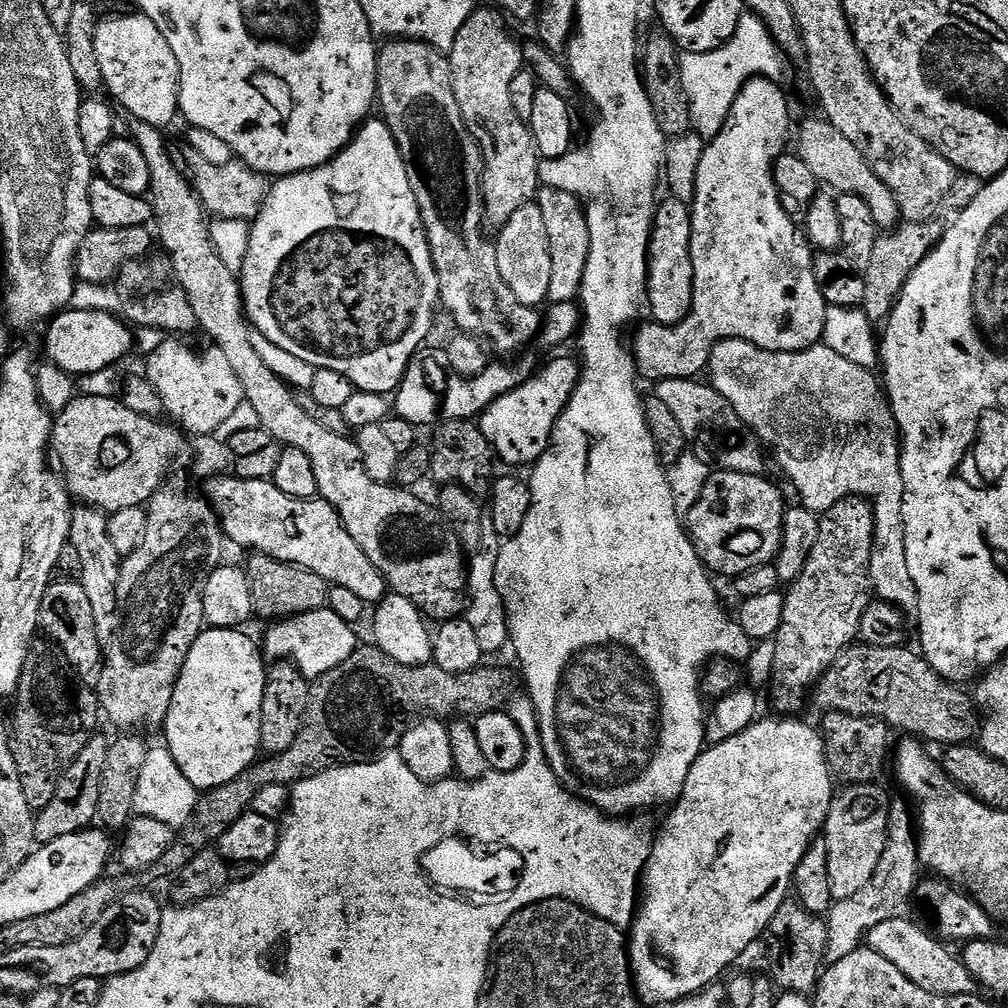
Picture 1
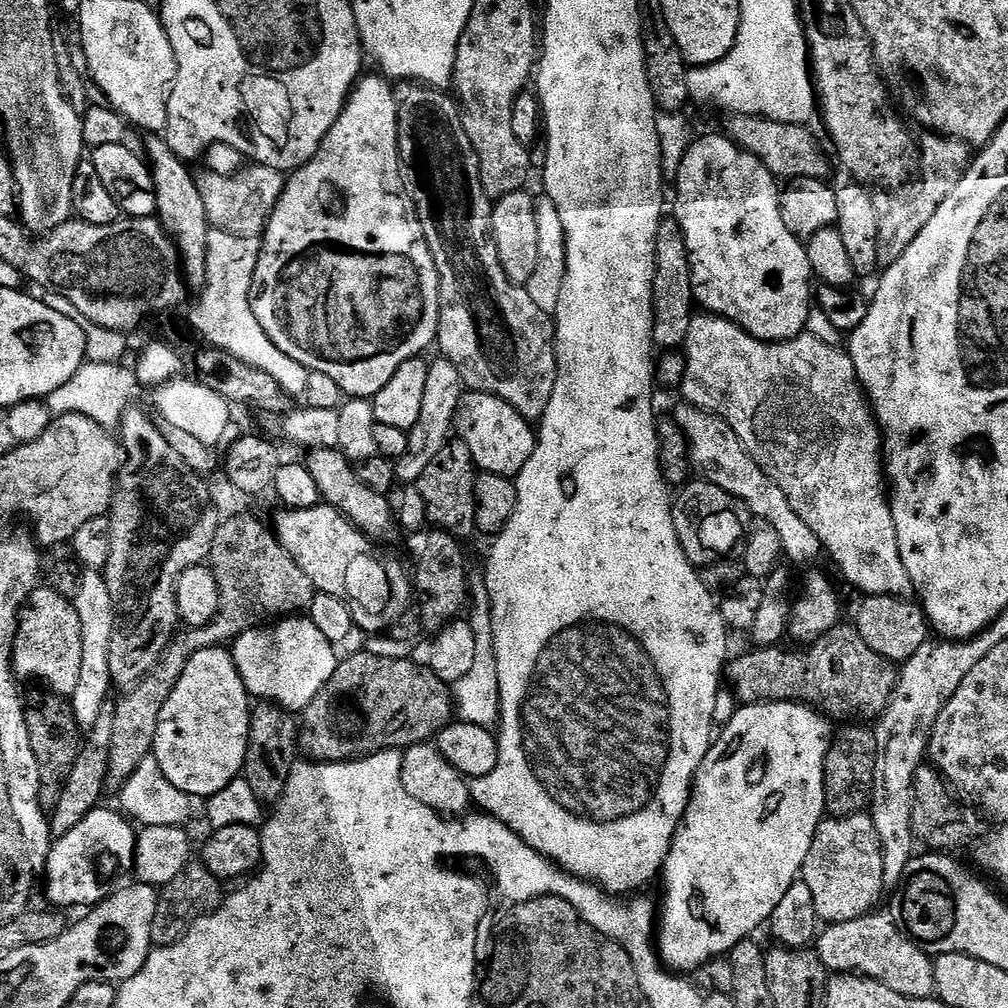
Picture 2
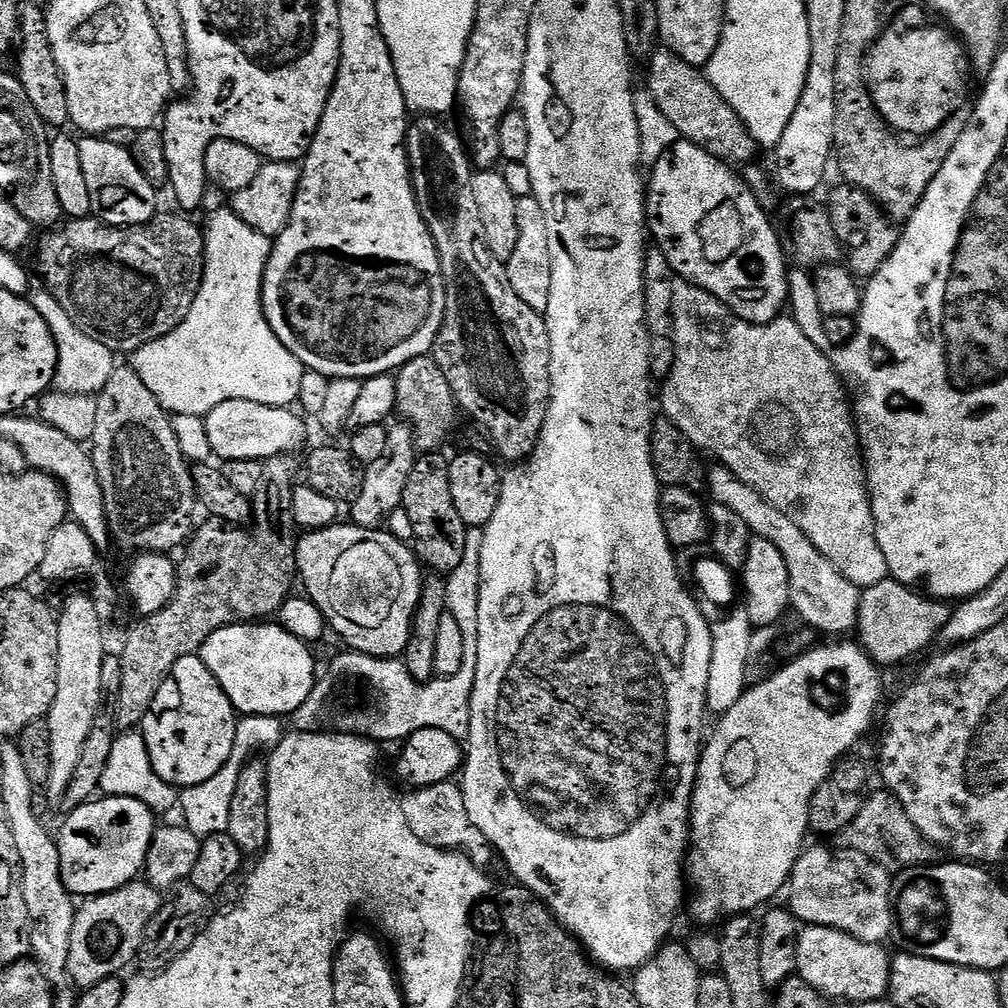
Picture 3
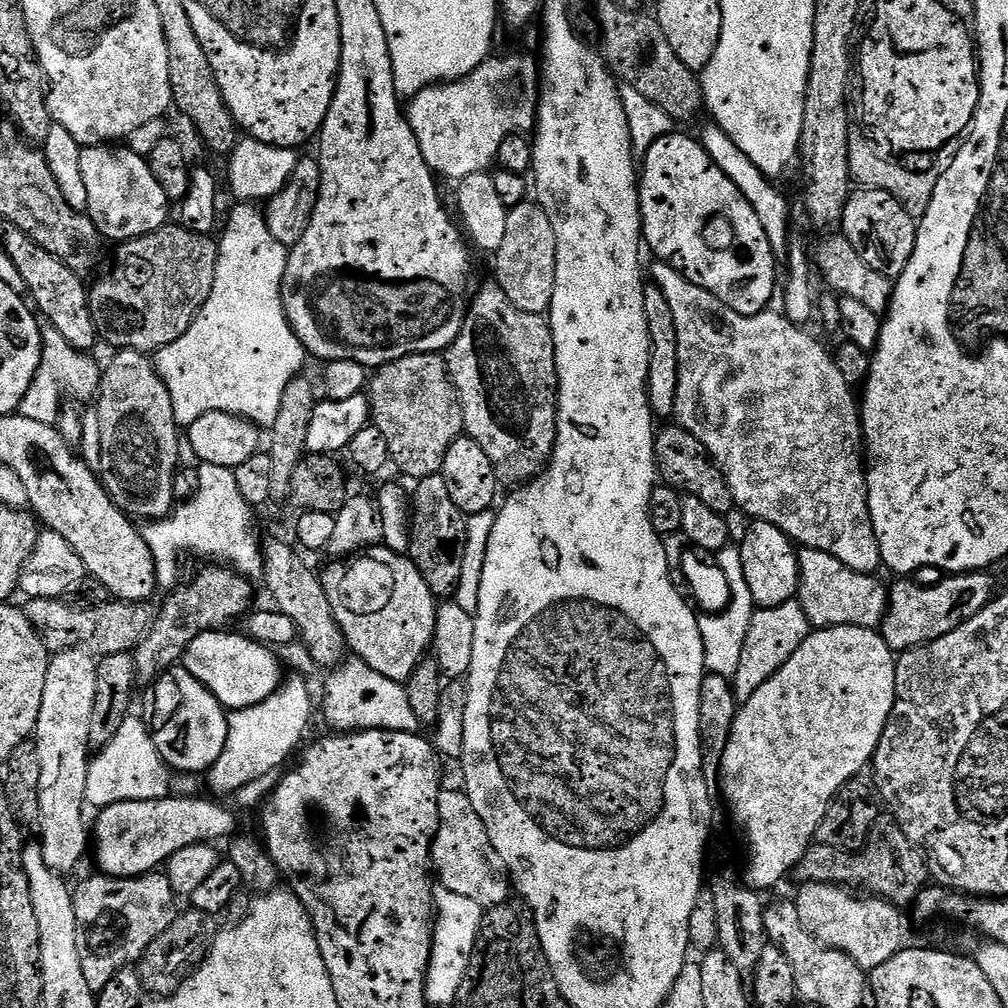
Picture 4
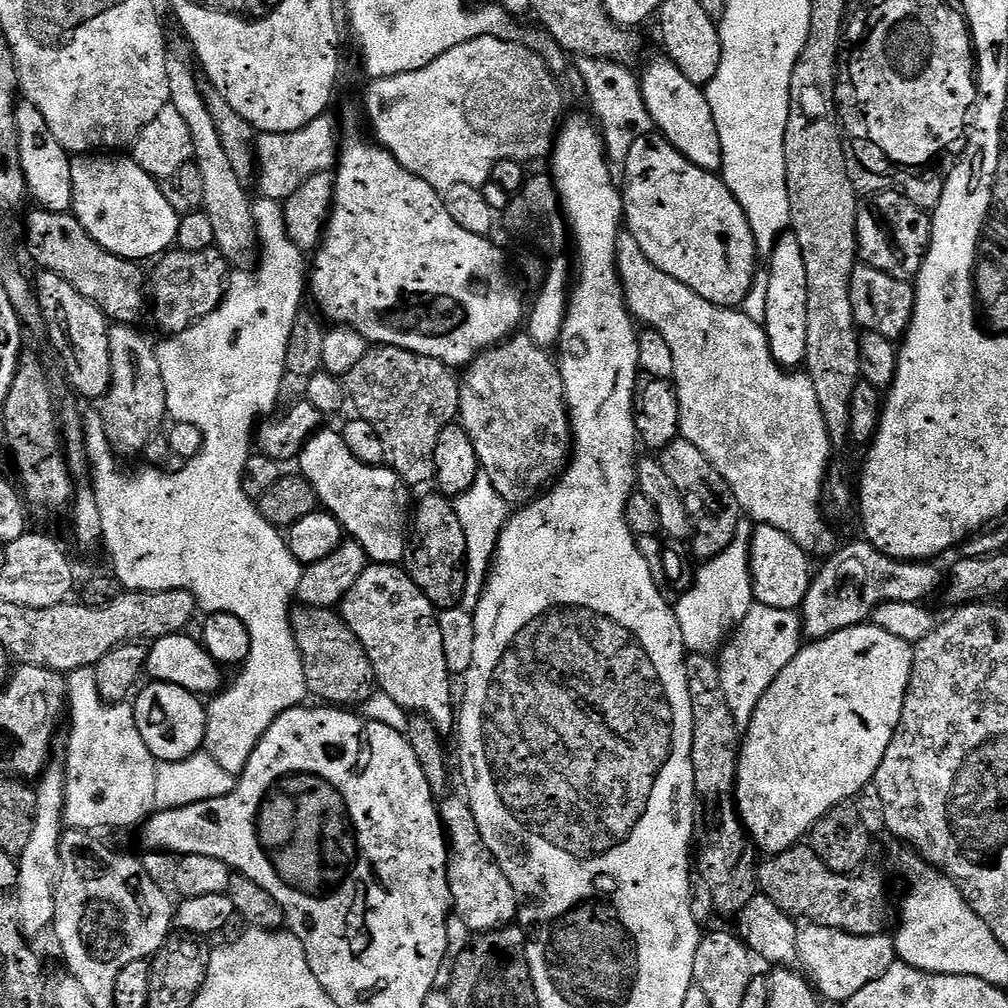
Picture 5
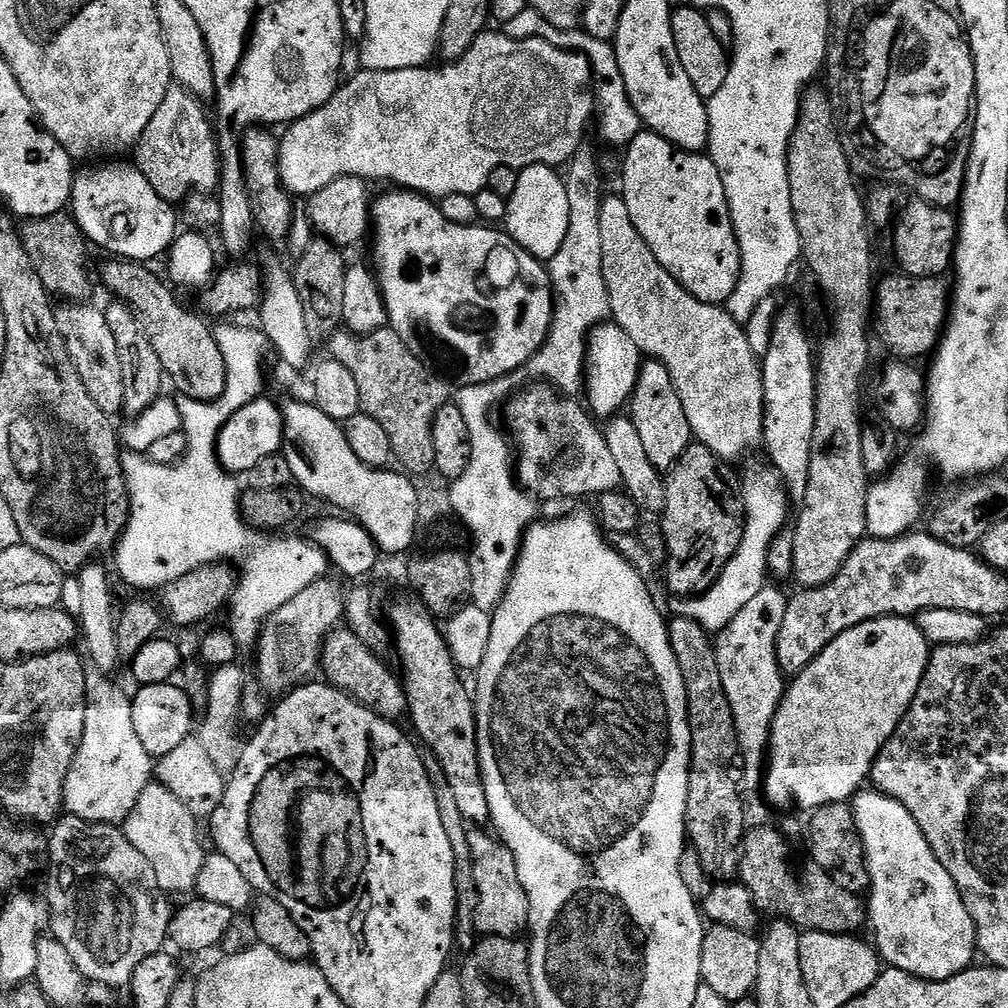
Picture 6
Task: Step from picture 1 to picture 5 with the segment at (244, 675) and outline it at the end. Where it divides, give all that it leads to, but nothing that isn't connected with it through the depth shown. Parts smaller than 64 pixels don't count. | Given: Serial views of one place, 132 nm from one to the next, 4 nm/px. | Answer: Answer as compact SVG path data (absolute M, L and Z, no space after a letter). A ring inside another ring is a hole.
M159 682L146 684L139 689L134 707L136 725L153 756L161 762L190 759L199 753L205 747L204 737L207 734L208 720L205 705L200 705L201 697L195 692L187 692L182 686Z

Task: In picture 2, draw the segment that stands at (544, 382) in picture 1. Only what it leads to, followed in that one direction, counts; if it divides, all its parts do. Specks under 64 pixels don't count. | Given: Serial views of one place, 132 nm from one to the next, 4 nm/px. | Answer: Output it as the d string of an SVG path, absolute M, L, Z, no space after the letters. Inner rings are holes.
M471 390L465 391L458 402L454 432L459 443L465 444L470 450L480 472L509 478L519 476L522 466L530 462L538 435L537 429L520 416L510 402L502 402L502 398L497 396Z

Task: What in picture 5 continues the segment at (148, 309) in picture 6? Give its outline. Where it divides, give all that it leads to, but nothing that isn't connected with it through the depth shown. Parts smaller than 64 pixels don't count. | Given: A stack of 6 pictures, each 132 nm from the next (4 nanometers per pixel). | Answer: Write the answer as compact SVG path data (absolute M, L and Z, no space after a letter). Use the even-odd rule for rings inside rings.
M35 210L28 216L28 240L33 244L32 256L41 265L45 272L53 272L63 278L65 284L69 284L75 292L82 294L91 304L96 304L103 310L109 321L120 326L132 326L137 322L140 311L144 308L144 272L135 260L123 260L118 254L110 254L82 226L82 222L76 219L71 211L50 212L47 210Z

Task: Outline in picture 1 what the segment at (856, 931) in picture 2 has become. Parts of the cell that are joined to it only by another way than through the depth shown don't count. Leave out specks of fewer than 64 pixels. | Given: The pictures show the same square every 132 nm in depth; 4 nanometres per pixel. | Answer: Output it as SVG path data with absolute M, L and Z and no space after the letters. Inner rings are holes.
M897 918L881 922L870 930L866 937L867 947L873 949L886 958L895 969L914 982L914 986L920 986L930 994L939 996L970 996L977 991L978 985L972 979L972 975L966 970L959 955L951 956L948 953L949 945L941 942L931 931L919 928L912 920Z

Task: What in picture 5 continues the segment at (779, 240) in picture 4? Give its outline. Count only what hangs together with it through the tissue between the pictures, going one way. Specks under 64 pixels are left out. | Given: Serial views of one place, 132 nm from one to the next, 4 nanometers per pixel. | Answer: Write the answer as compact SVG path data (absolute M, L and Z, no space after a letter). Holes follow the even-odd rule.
M666 56L654 59L644 74L641 73L640 81L648 115L659 133L700 169L715 173L721 171L724 165L721 139L718 138L707 93L699 85L690 82Z

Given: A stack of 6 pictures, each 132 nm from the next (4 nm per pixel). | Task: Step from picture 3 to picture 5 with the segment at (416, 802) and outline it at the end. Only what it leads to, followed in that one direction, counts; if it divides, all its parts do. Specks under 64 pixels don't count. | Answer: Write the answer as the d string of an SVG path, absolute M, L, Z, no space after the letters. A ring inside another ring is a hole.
M448 794L438 804L450 845L448 881L452 891L452 906L455 915L466 925L469 933L494 932L498 928L509 927L517 919L518 897L514 886L510 886L506 874L486 846L478 822L468 805L467 795L459 795Z

